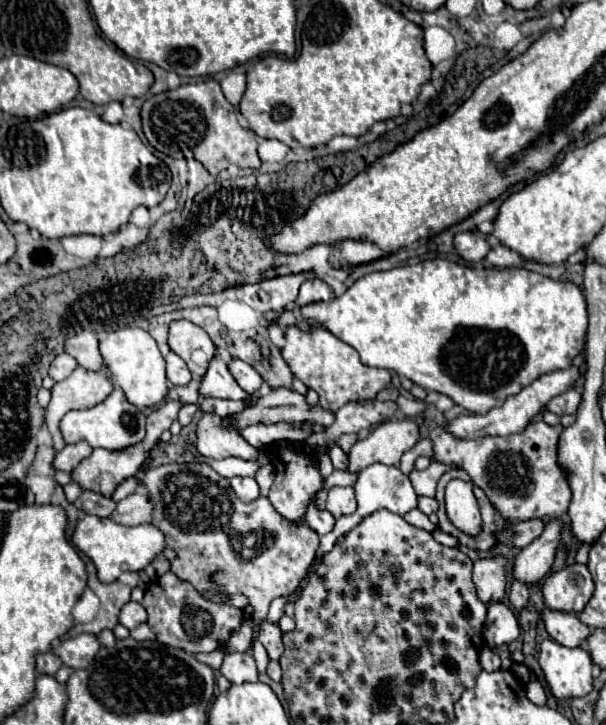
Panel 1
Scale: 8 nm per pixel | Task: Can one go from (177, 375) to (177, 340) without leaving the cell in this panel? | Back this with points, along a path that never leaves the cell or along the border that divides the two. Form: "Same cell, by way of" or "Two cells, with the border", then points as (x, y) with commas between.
Two cells, with the border (168, 350), (175, 352), (180, 358), (182, 358), (182, 360), (186, 363), (186, 366), (188, 367), (188, 370), (190, 370), (192, 375)

